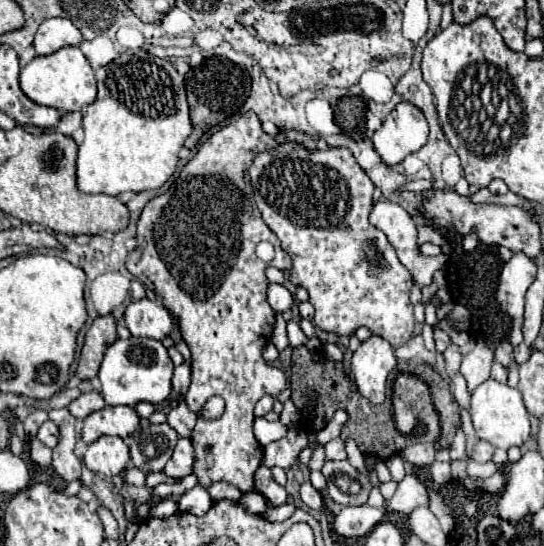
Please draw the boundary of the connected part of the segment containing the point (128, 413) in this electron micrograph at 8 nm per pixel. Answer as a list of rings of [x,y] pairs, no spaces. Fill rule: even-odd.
[[[107,406],[103,410],[91,412],[83,420],[81,440],[85,444],[91,444],[105,434],[127,438],[137,430],[137,426],[139,426],[139,416],[133,408],[129,408],[129,406]]]

